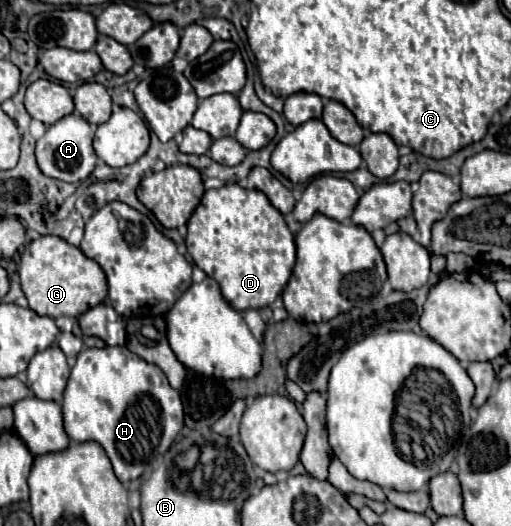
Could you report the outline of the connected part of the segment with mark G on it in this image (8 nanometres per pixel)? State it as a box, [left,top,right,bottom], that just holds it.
[19,235,107,317]

